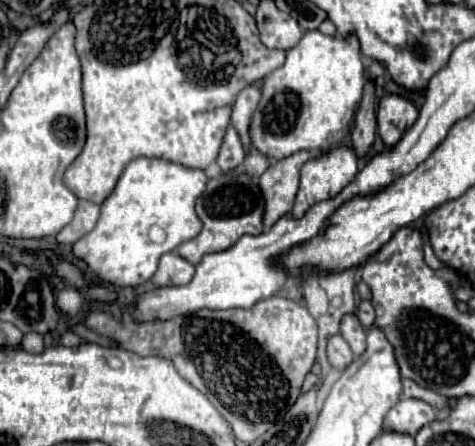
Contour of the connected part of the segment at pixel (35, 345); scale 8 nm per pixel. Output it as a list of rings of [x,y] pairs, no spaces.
[[[29,332],[29,334],[25,334],[19,346],[21,346],[23,350],[27,350],[27,352],[33,352],[33,354],[39,354],[39,352],[43,352],[43,350],[45,350],[43,336],[41,336],[41,334],[37,334],[37,332]]]

